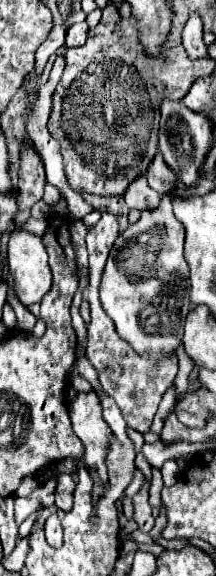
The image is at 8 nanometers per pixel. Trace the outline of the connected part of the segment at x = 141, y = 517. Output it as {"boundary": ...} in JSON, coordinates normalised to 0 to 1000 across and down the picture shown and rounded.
{"boundary":[[[685,840],[657,844],[657,851],[630,858],[630,868],[620,868],[620,903],[639,910],[639,917],[657,924],[694,924],[713,917],[713,896],[704,896],[704,885],[694,885],[694,875],[685,875]]]}

